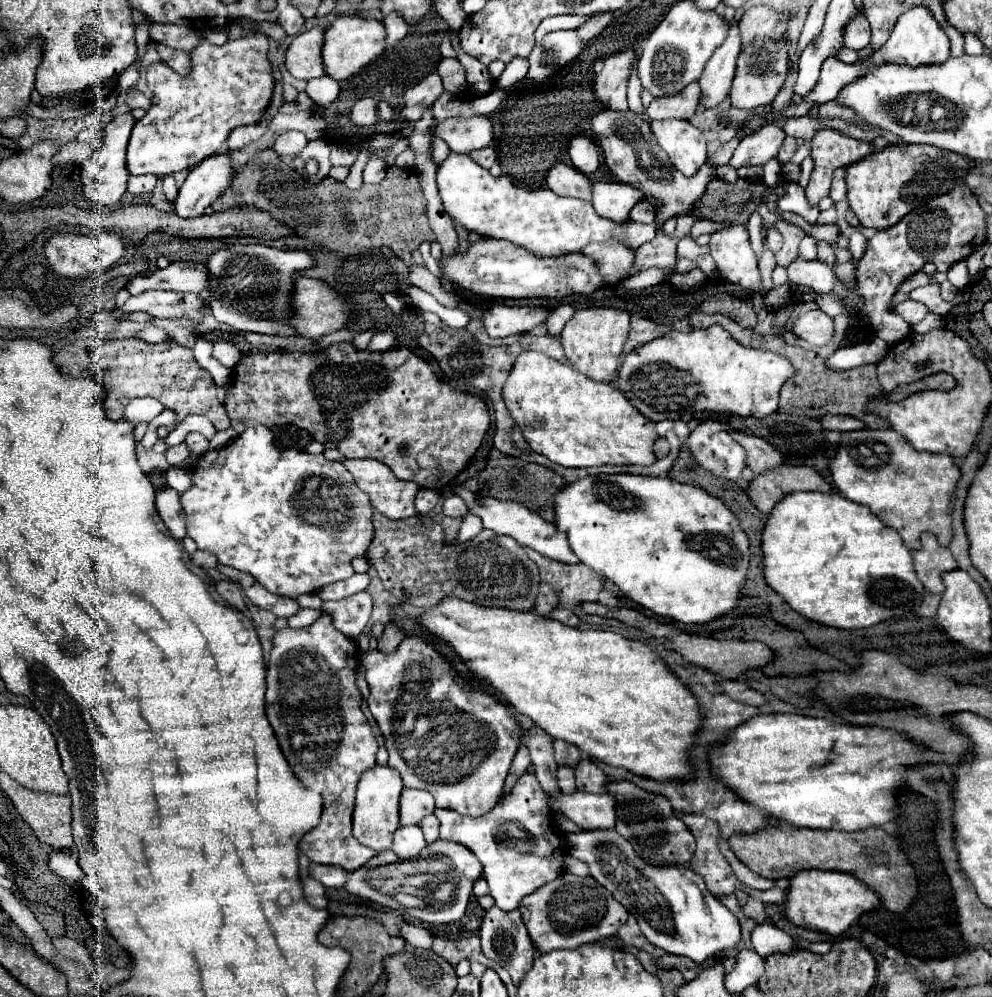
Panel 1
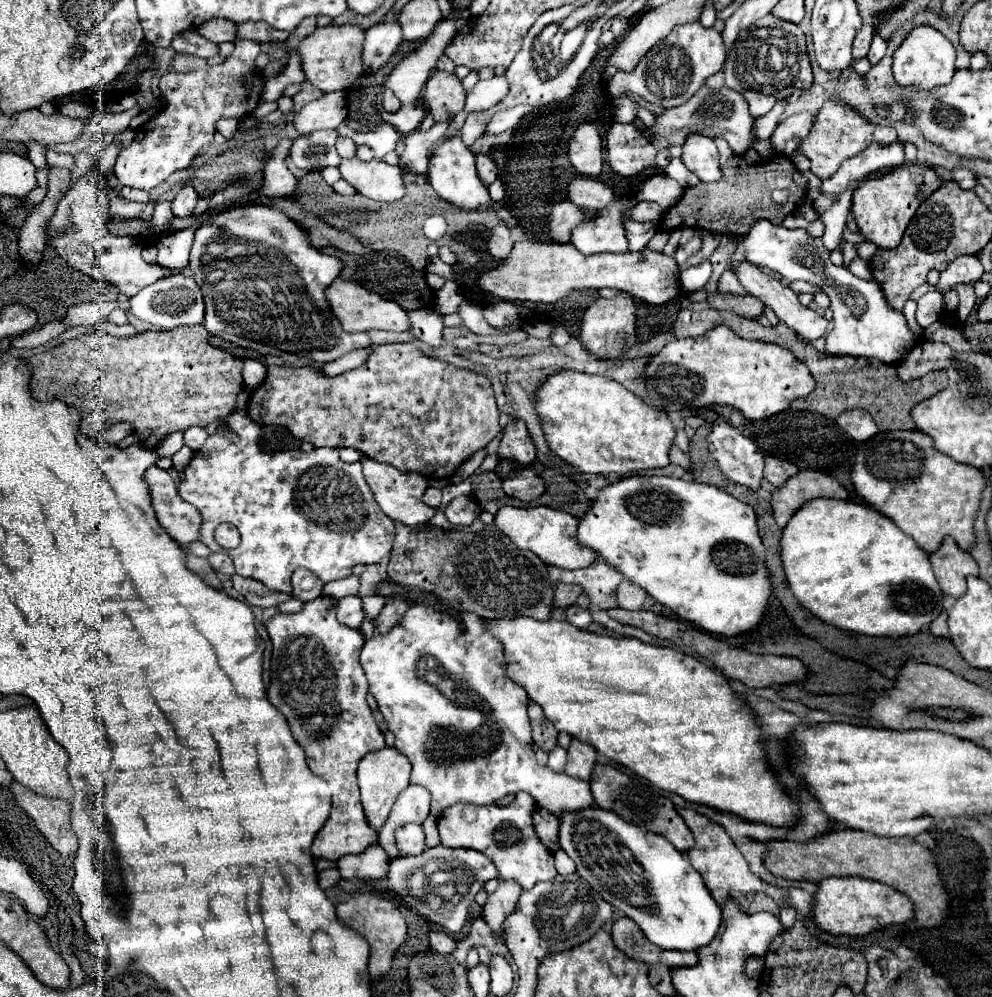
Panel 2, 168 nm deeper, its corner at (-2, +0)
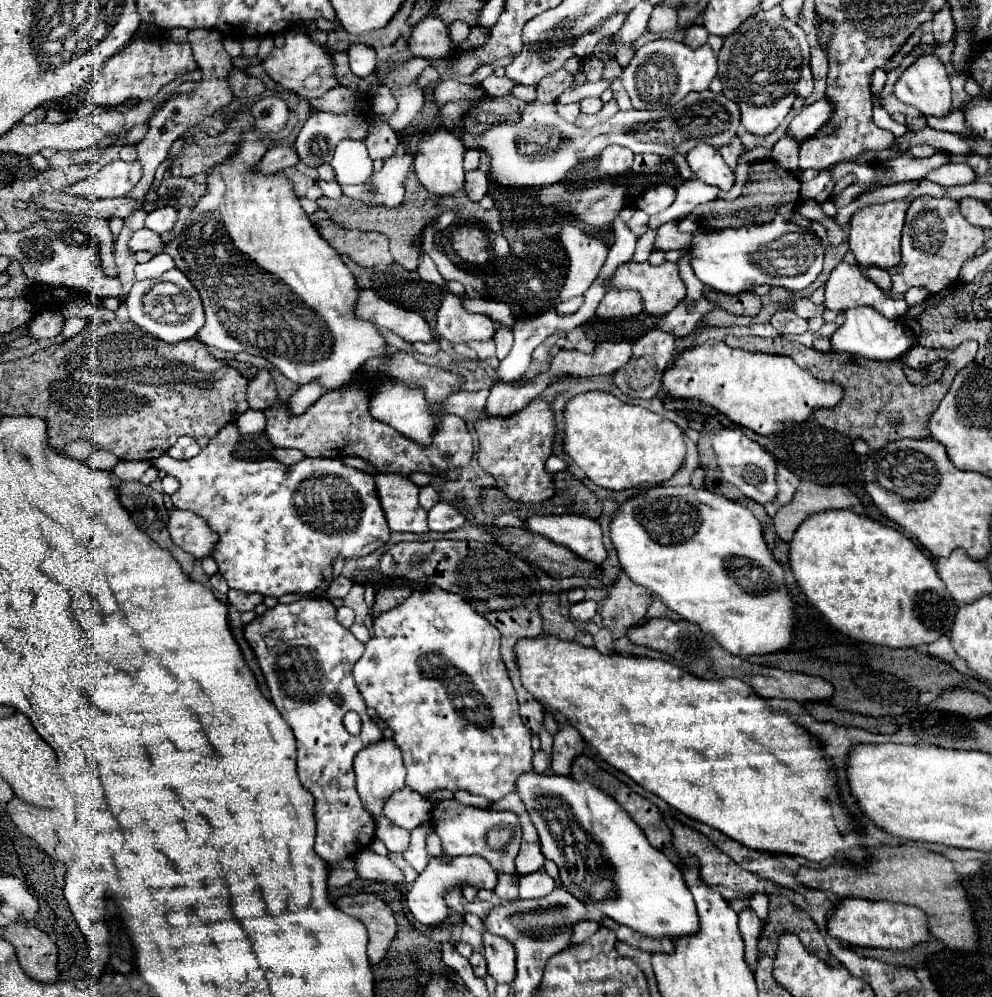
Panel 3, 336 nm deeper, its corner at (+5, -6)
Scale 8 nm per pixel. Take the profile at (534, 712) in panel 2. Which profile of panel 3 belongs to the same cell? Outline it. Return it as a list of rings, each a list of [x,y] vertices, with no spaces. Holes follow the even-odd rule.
[[[413,541],[413,543],[397,543],[381,557],[381,573],[389,577],[399,577],[411,583],[421,585],[437,585],[449,593],[461,595],[479,615],[489,619],[493,627],[501,633],[501,657],[509,669],[511,681],[515,685],[519,697],[519,713],[525,727],[539,735],[543,729],[543,709],[541,705],[521,687],[519,671],[515,665],[513,645],[521,637],[537,637],[543,633],[543,617],[539,613],[541,587],[535,569],[525,559],[517,559],[517,555],[509,555],[497,543],[483,541]]]

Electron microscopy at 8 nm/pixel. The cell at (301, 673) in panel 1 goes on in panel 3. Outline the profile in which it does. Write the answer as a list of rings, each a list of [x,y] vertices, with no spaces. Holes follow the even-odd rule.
[[[311,599],[311,601],[295,601],[295,603],[279,603],[277,607],[269,609],[263,617],[257,617],[245,627],[245,639],[251,643],[261,671],[267,679],[271,701],[277,707],[277,711],[283,715],[283,719],[289,723],[289,727],[295,733],[297,739],[297,771],[301,777],[301,783],[311,791],[315,797],[315,817],[317,817],[317,839],[315,839],[315,853],[325,859],[329,865],[341,863],[343,859],[353,857],[357,851],[365,849],[373,839],[375,821],[373,817],[363,809],[359,793],[355,789],[355,773],[353,773],[353,757],[367,745],[373,745],[383,739],[383,731],[375,725],[373,719],[365,713],[365,701],[361,699],[361,693],[357,691],[355,679],[353,679],[353,665],[363,653],[363,643],[347,629],[341,627],[335,619],[335,605],[325,599]],[[265,639],[275,639],[275,647],[267,647]],[[347,711],[357,711],[361,715],[361,733],[351,735],[347,733],[343,725],[343,715]]]

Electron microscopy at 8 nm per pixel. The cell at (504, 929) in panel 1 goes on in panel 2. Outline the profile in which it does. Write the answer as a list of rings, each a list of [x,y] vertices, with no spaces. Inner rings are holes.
[[[500,879],[498,889],[492,895],[488,895],[488,901],[484,905],[484,919],[500,939],[502,939],[502,923],[508,917],[508,913],[512,913],[512,909],[516,907],[520,893],[522,887],[516,881]]]

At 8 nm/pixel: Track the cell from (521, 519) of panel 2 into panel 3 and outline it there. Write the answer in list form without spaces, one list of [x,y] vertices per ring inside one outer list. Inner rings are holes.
[[[533,515],[525,519],[525,529],[569,547],[569,551],[581,555],[587,563],[599,565],[607,557],[601,529],[593,519],[579,515]]]

